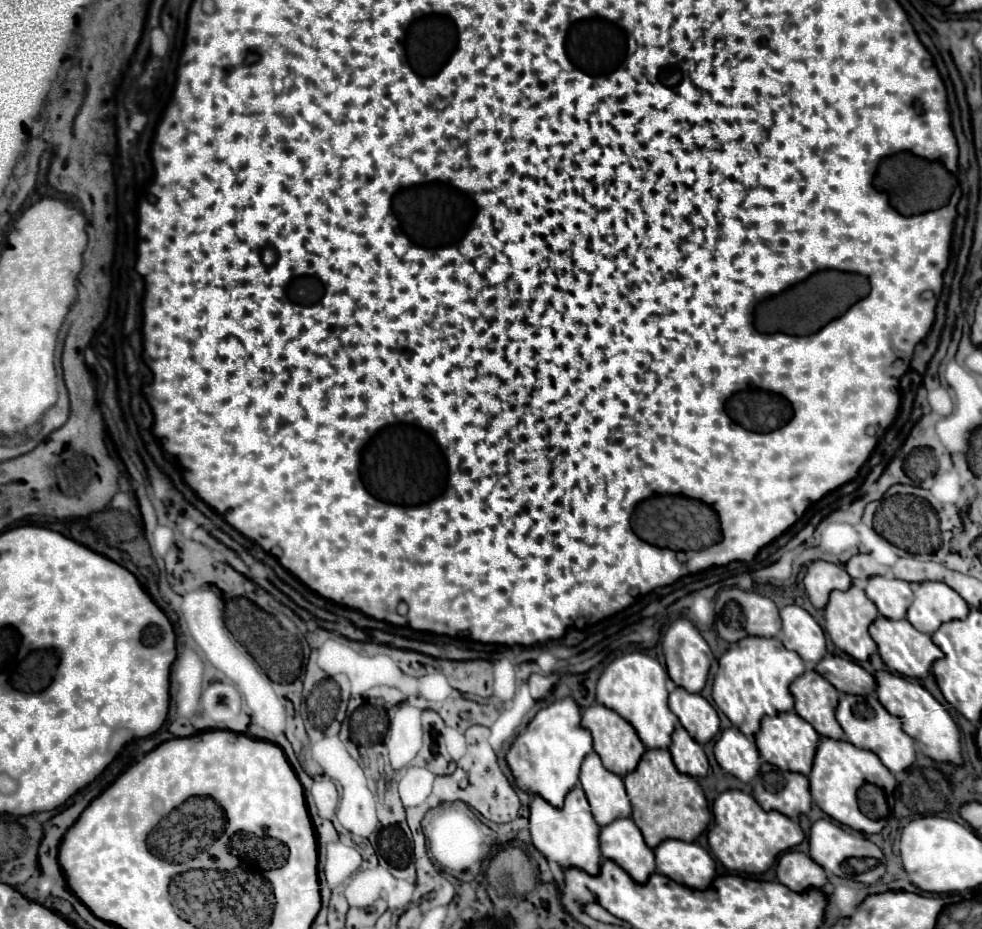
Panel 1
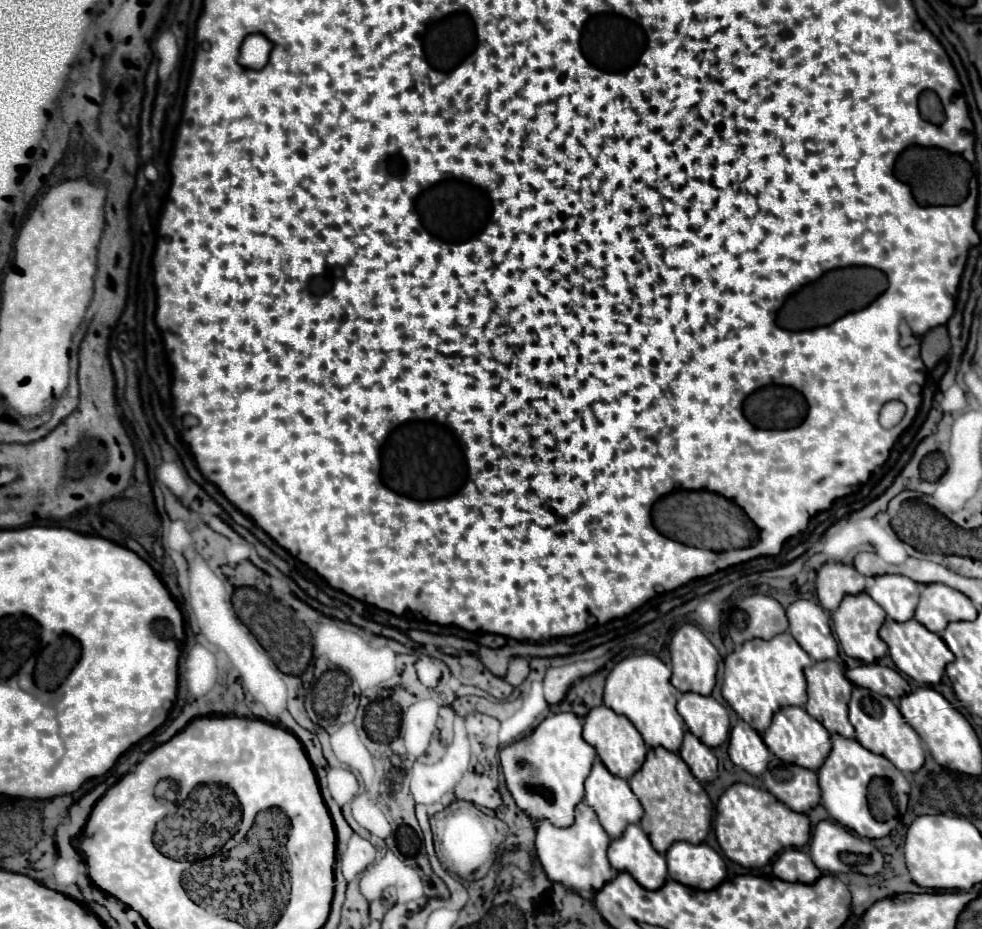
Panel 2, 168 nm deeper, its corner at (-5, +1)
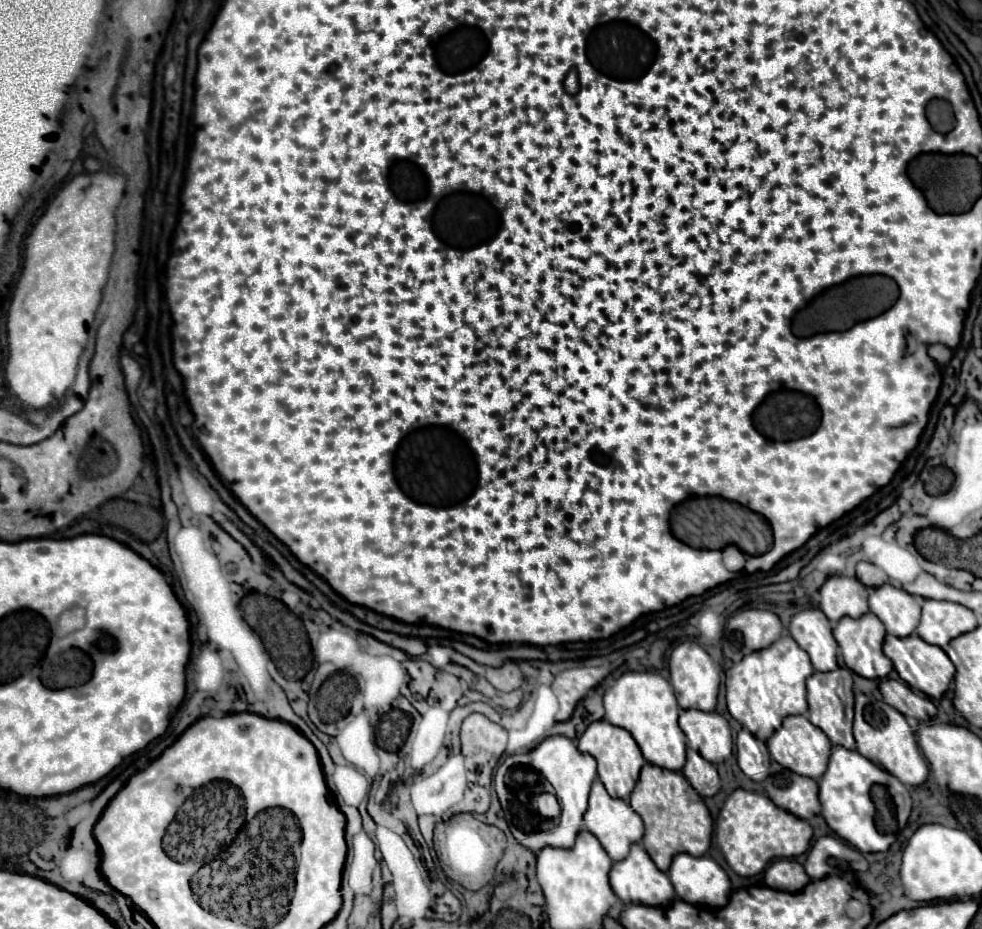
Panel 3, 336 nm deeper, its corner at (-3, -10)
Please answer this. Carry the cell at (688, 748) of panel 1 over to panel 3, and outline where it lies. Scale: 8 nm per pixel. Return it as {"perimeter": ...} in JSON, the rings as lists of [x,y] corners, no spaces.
{"perimeter":[[[690,747],[686,749],[686,765],[682,773],[702,797],[712,797],[720,789],[720,777],[716,767],[708,763],[698,751],[692,751]]]}

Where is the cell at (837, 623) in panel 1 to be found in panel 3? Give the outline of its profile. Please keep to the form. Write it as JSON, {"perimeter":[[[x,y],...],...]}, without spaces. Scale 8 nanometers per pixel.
{"perimeter":[[[864,613],[858,619],[842,617],[838,621],[838,625],[834,627],[834,639],[838,641],[838,645],[842,649],[844,663],[848,665],[848,669],[852,669],[854,673],[858,673],[860,677],[866,677],[866,679],[882,679],[892,671],[892,661],[882,653],[884,635],[886,635],[886,631],[884,631],[882,621],[872,613]]]}

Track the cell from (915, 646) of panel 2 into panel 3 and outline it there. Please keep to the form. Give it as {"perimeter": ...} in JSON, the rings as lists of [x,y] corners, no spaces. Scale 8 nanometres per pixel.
{"perimeter":[[[916,633],[908,635],[908,637],[886,635],[886,639],[884,639],[884,655],[892,659],[894,669],[900,675],[902,681],[906,681],[912,689],[922,691],[926,697],[936,699],[936,701],[946,693],[946,689],[952,683],[954,671],[956,671],[954,663],[950,661],[950,657],[940,647],[922,641]]]}

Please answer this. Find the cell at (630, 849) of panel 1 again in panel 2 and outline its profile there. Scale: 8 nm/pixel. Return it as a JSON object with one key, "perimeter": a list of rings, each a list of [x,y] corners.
{"perimeter":[[[630,824],[622,838],[610,842],[608,860],[616,872],[628,872],[646,890],[658,890],[668,880],[664,856],[652,848],[638,824]]]}

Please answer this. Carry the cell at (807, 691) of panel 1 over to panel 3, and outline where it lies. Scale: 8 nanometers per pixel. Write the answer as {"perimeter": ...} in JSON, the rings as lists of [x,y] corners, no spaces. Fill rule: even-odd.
{"perimeter":[[[836,669],[836,671],[828,671],[828,673],[814,673],[806,679],[806,689],[808,689],[808,705],[810,705],[808,719],[812,721],[812,725],[822,729],[832,745],[842,745],[846,749],[856,749],[856,741],[852,737],[854,695],[852,695],[852,677],[850,677],[848,669]],[[840,685],[844,689],[844,695],[838,695]]]}

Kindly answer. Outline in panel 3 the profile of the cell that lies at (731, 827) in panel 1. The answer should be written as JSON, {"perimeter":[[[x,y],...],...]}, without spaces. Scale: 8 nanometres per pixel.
{"perimeter":[[[736,789],[724,803],[715,823],[716,841],[728,865],[742,877],[752,877],[764,871],[772,859],[796,857],[808,851],[812,827],[804,819],[796,819],[780,811],[768,797],[744,789]]]}

